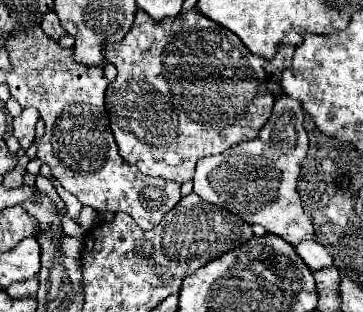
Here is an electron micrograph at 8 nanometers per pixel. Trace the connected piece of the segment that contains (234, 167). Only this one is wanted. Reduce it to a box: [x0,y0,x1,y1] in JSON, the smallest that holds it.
[193,95,315,245]

